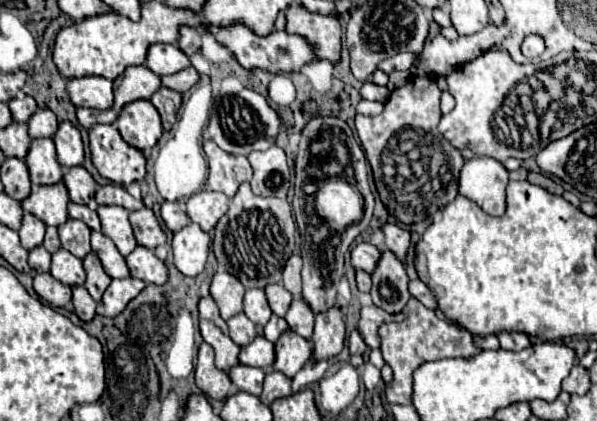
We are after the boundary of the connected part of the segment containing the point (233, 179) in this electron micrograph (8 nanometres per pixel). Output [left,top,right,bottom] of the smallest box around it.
[204,140,252,198]

